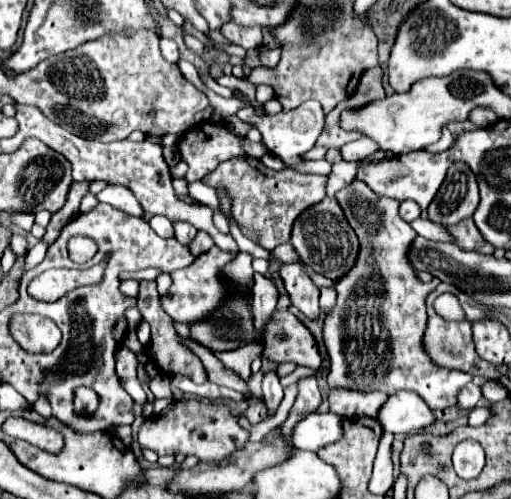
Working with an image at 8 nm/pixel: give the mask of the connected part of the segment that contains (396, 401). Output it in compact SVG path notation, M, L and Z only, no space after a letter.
M410 390L392 394L378 414L378 422L392 434L418 434L434 424L434 414L422 398Z

